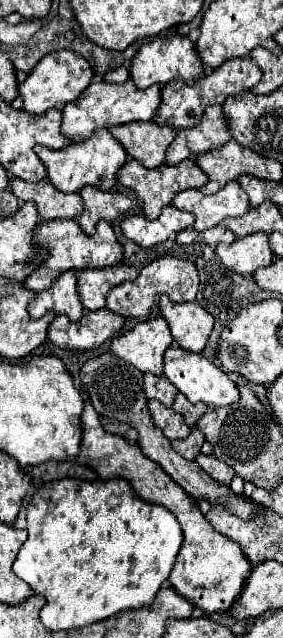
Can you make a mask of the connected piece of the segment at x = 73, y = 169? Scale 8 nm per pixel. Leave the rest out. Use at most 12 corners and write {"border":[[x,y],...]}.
{"border":[[100,128],[62,150],[36,146],[60,192],[112,190],[126,150]]}

